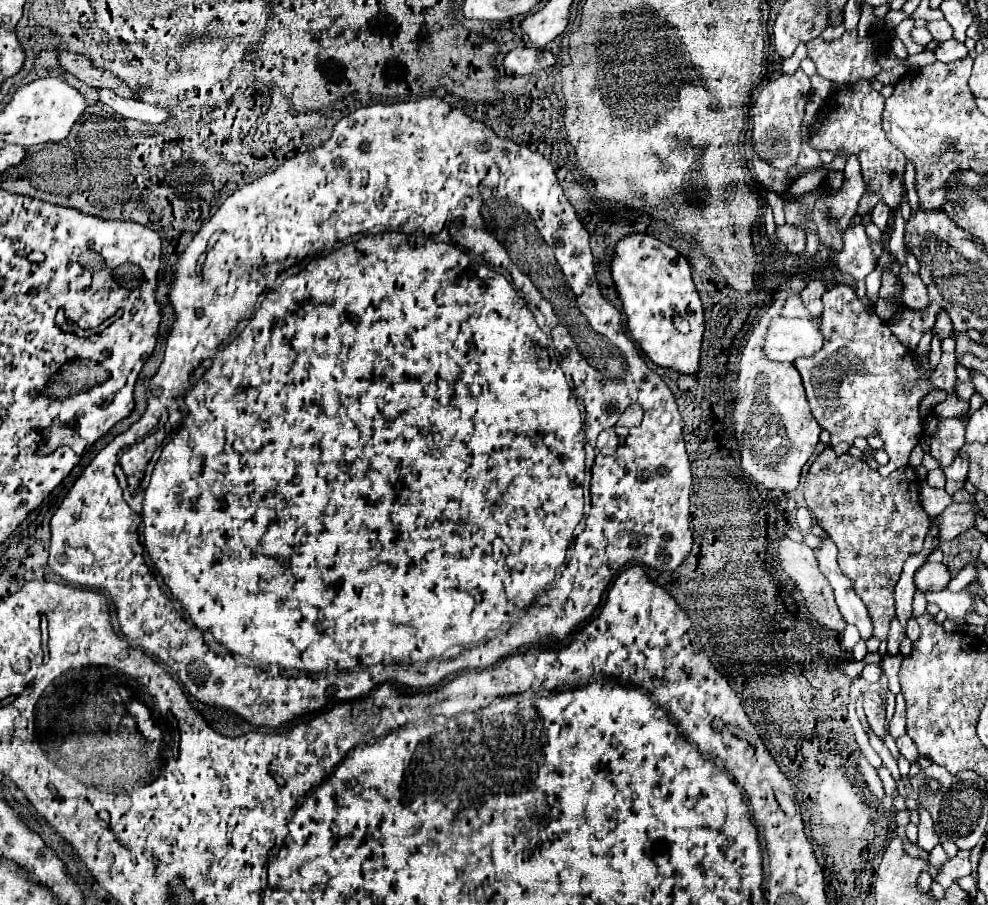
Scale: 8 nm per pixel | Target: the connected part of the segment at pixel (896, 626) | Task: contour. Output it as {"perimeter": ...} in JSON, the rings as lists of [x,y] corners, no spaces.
{"perimeter":[[[893,618],[891,628],[889,628],[889,638],[887,638],[887,650],[889,650],[889,654],[899,654],[899,644],[901,644],[903,638],[905,638],[903,626],[899,624],[897,618]]]}

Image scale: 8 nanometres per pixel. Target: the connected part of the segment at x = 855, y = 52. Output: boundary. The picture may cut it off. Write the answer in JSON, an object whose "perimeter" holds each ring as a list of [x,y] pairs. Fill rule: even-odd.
{"perimeter":[[[883,26],[869,32],[863,42],[857,40],[857,30],[845,32],[839,40],[831,40],[831,42],[823,42],[821,36],[813,38],[807,44],[807,52],[809,52],[809,58],[815,62],[819,76],[829,78],[835,84],[841,84],[841,82],[845,84],[845,82],[857,82],[861,78],[873,80],[881,72],[881,66],[877,60],[885,50],[889,50],[889,46],[891,46],[891,34],[889,34],[889,28]]]}

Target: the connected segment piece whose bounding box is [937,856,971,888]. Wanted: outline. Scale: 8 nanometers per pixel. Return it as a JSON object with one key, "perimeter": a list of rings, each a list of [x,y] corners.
{"perimeter":[[[955,856],[955,858],[951,858],[949,862],[943,864],[943,868],[941,868],[939,876],[937,876],[937,882],[943,888],[947,888],[953,880],[957,880],[961,876],[967,876],[967,874],[971,874],[971,862],[969,860],[961,860],[961,858]]]}

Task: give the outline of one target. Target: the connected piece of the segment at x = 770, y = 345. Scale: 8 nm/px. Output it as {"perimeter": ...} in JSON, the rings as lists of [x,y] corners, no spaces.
{"perimeter":[[[775,318],[765,338],[765,356],[779,362],[795,362],[801,356],[813,356],[821,350],[823,338],[813,320]]]}

